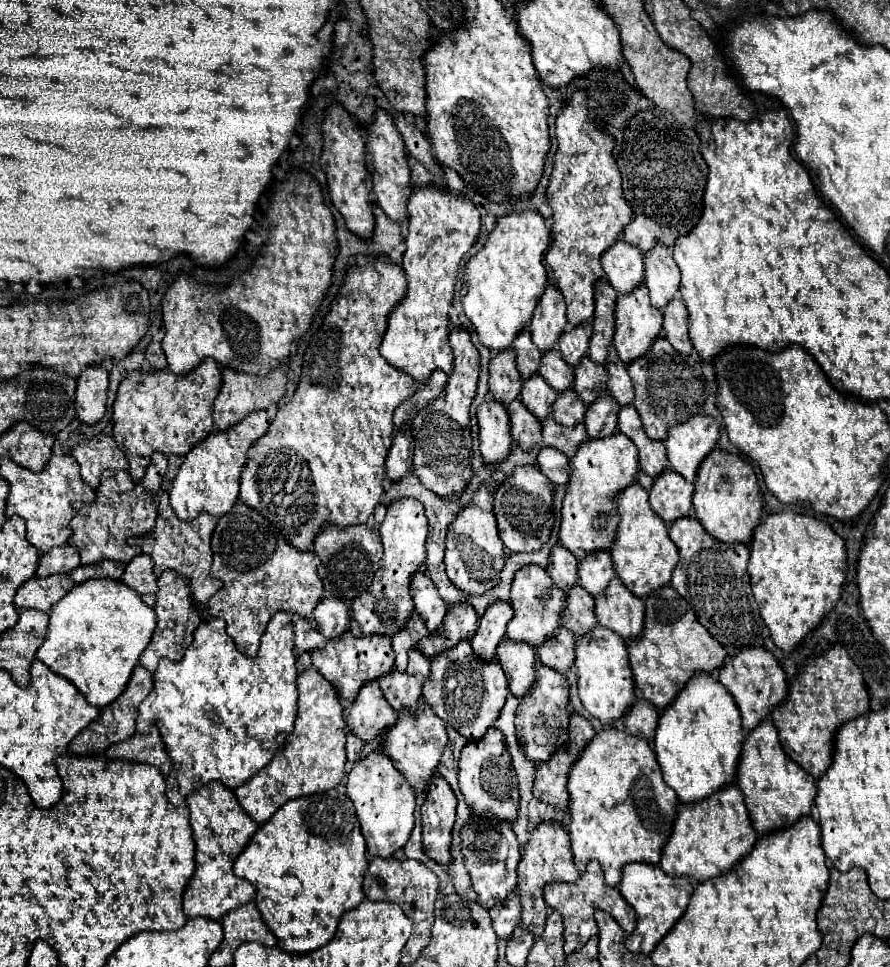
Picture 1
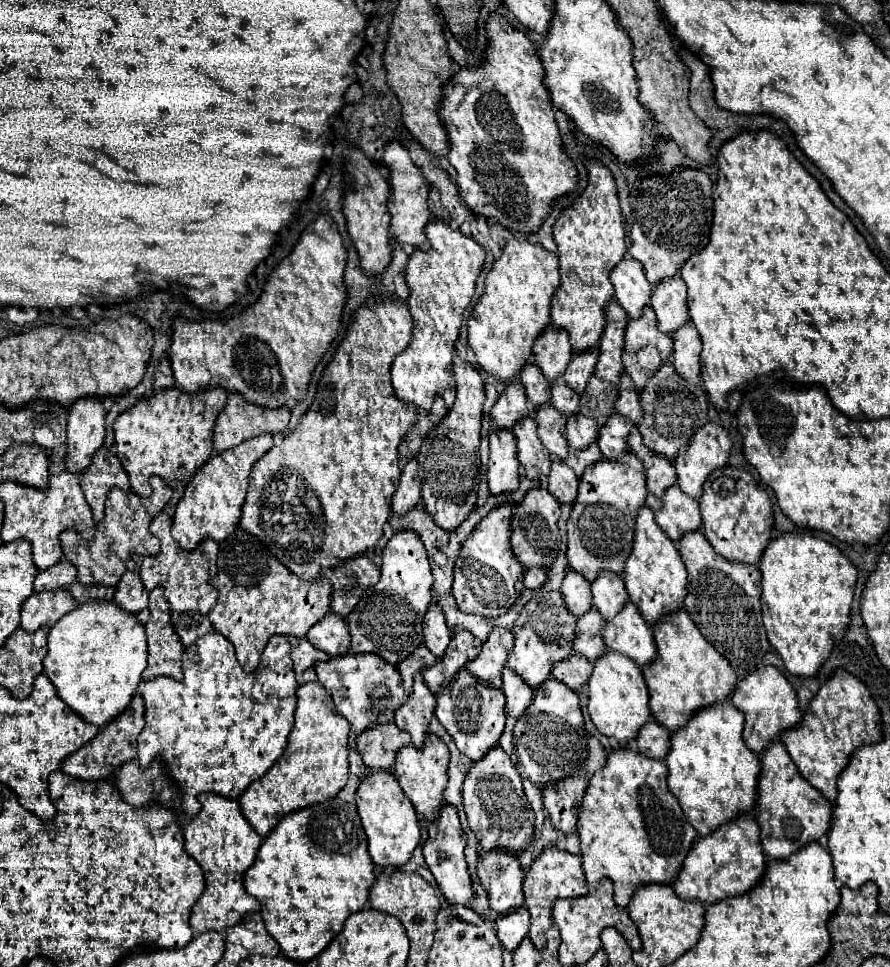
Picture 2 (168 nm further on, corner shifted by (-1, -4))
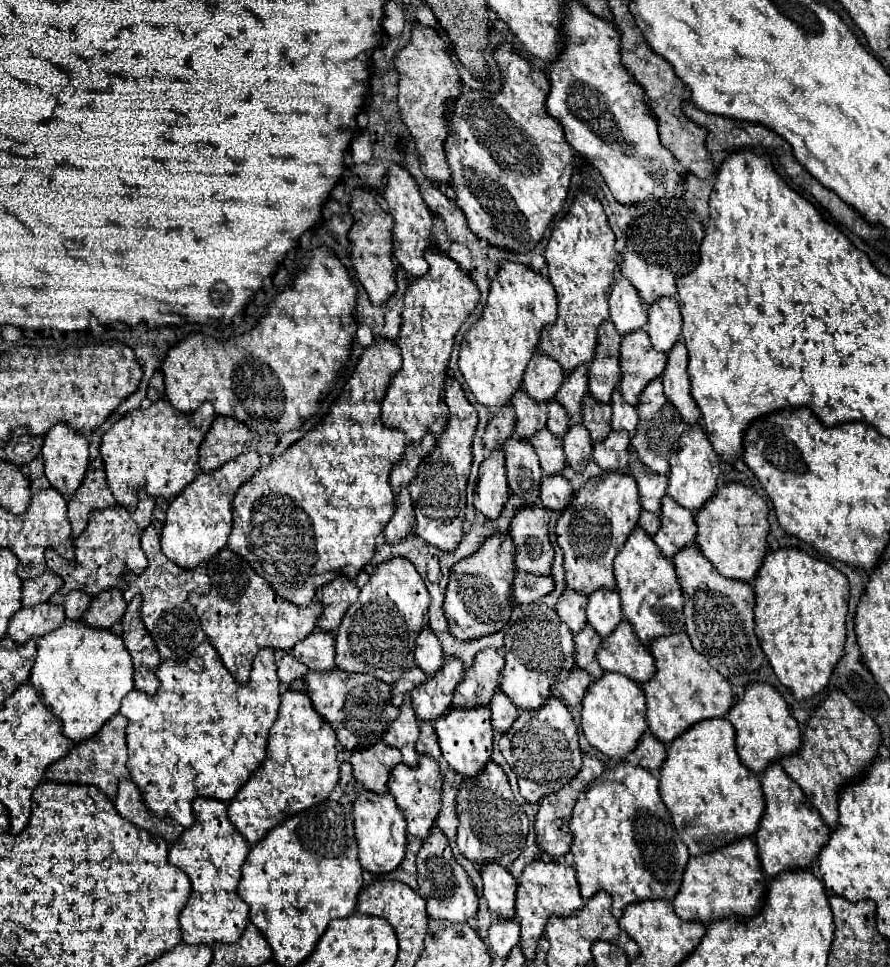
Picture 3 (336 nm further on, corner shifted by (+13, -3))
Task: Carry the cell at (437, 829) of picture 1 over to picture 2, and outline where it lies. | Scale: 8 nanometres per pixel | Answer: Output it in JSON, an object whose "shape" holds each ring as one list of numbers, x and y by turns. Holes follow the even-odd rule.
{"shape":[[445,806,443,814,439,814,439,818,429,826,429,838,423,846,423,854,425,854,425,862,431,870,431,874,437,880,437,886,441,890,441,894,445,896,445,900,451,906,471,906,473,898,475,898,475,890,471,886,471,874,467,870,467,862,465,862,465,848,467,842,467,834,463,832,461,824,459,824,459,816,457,810,453,806]]}

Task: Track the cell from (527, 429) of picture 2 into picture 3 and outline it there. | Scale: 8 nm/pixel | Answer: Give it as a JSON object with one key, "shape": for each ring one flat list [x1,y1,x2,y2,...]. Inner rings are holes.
{"shape":[[513,435,505,441,503,451,507,457,507,481,511,493,519,495,527,505,537,505,543,473,531,441,521,441,521,437]]}

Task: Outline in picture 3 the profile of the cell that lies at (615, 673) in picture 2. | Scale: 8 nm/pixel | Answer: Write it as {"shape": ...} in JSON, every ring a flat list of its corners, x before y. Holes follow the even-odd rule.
{"shape":[[605,671,601,679,595,679,583,697,581,709,581,727,587,741,613,759,623,759,637,747,639,737,647,731,645,723,645,695,637,681,625,677,623,673,609,673]]}

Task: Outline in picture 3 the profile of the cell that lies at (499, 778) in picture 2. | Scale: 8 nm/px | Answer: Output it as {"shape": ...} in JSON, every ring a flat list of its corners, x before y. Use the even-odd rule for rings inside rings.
{"shape":[[489,761,489,765,481,771,481,777,463,781,457,793,457,815,457,845,469,861,481,865,497,861,499,865,509,867,519,857,529,833,529,821,523,807,519,807,513,797,505,771,497,763]]}

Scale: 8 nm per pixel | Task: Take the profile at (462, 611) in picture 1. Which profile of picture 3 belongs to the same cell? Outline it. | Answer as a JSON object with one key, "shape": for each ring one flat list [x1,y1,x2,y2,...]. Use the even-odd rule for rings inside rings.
{"shape":[[445,657,441,669,425,681,425,685,419,685,411,691,413,699,413,711,417,713,417,719,423,721,435,721,441,717,453,699,455,685,463,677,463,665,457,661,457,657]]}

